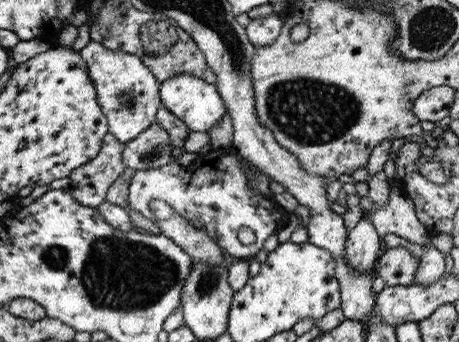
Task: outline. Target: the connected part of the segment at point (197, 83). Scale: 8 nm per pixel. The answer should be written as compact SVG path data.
M187 73L175 75L175 78L169 78L160 84L160 100L163 107L180 118L193 132L208 132L213 125L219 124L223 115L227 113L226 106L221 101L214 84Z

